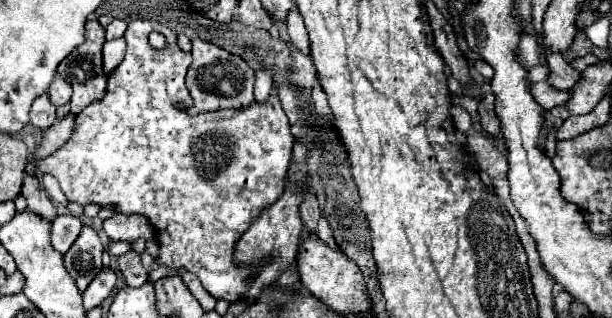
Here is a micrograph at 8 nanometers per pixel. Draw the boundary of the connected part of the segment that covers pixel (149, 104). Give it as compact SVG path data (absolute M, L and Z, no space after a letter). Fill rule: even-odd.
M134 20L128 24L124 38L128 42L126 56L112 70L106 96L76 116L76 132L54 154L38 160L38 170L52 174L70 202L84 206L96 202L100 206L112 206L116 212L144 214L154 226L154 234L161 235L157 237L160 253L155 258L159 265L184 266L200 278L202 286L214 298L236 302L248 290L246 278L250 270L234 266L232 250L236 240L254 224L254 218L282 196L294 146L290 122L276 94L270 94L264 104L254 102L240 110L216 110L190 116L176 106L176 102L192 102L192 98L184 84L190 54L178 48L174 32L158 22ZM150 32L162 32L168 46L154 50L148 44Z

